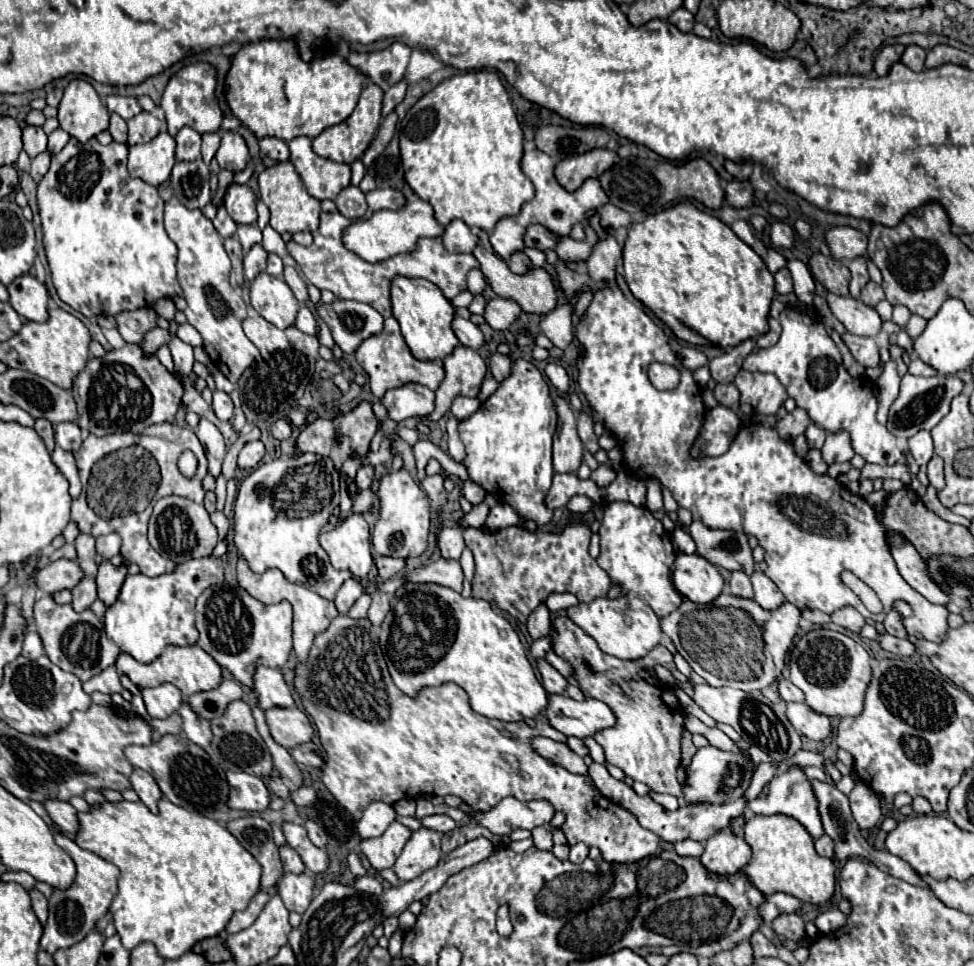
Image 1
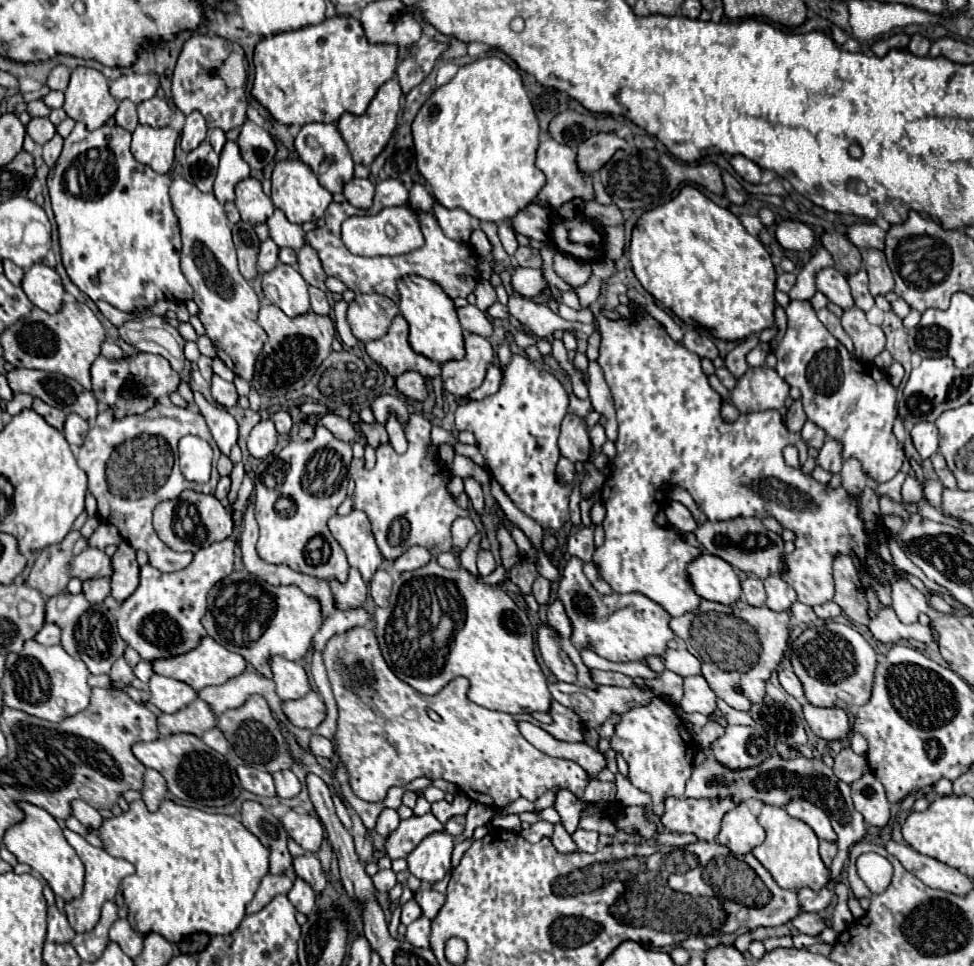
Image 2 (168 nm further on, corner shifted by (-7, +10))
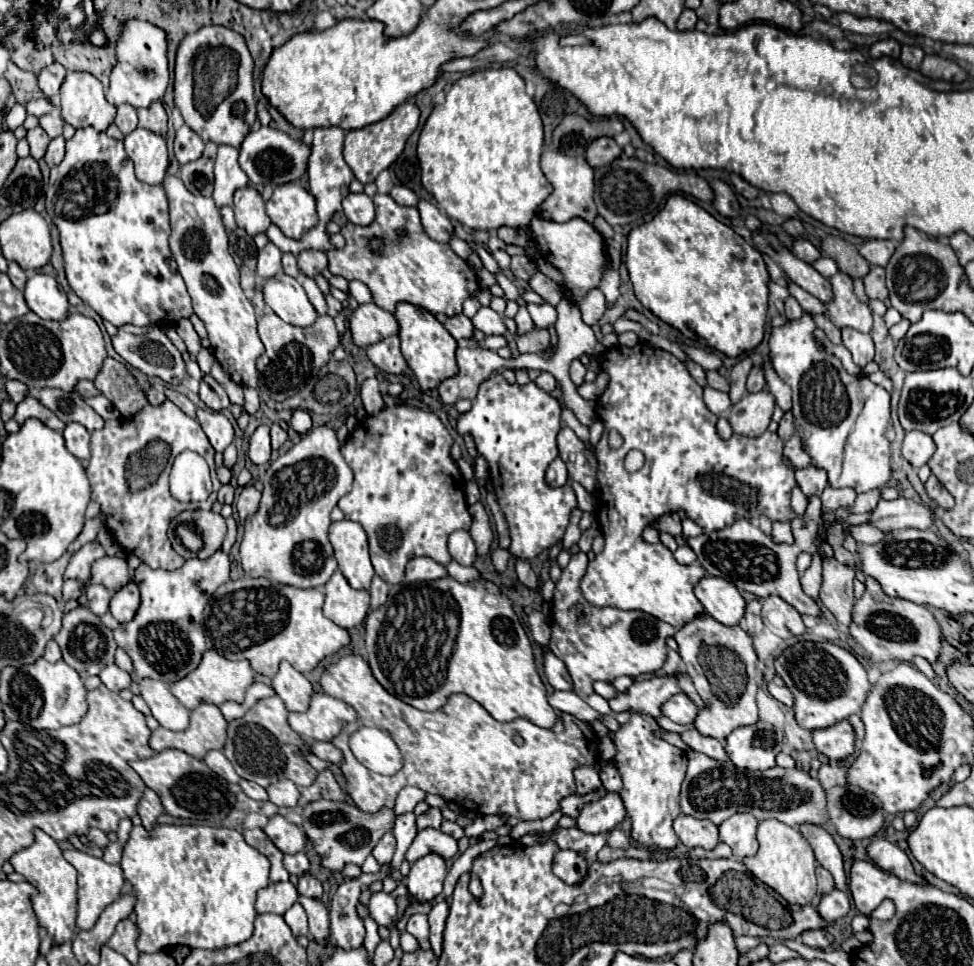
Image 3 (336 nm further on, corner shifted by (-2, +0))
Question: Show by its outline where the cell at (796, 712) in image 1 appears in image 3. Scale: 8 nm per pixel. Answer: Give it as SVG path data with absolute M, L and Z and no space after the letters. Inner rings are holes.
M838 721L834 727L814 729L812 741L818 753L830 759L846 759L854 753L854 729L848 721Z

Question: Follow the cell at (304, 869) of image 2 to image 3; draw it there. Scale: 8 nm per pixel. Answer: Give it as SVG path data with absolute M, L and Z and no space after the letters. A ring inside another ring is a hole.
M300 895L298 901L306 909L308 923L310 923L310 935L318 943L326 945L326 937L330 935L330 921L328 921L328 909L326 909L326 905L320 899L316 899L316 897L304 897L304 895Z

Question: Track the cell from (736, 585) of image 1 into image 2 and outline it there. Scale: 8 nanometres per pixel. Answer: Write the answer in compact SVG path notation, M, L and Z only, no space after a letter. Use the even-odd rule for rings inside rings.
M749 575L743 583L743 601L751 607L763 607L765 605L765 589L763 589L763 581L759 577Z

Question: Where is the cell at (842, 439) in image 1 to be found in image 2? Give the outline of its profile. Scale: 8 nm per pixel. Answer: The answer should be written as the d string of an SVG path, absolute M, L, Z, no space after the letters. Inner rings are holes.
M831 439L825 441L825 445L817 453L817 465L825 471L831 471L831 473L841 471L843 459L839 457L839 441L831 441Z

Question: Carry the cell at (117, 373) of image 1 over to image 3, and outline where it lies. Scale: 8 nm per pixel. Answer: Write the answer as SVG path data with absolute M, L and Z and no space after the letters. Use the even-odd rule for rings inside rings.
M82 379L82 381L76 385L76 391L78 391L82 397L96 397L96 395L100 395L100 391L98 391L96 385L94 385L94 381L90 381L90 379Z

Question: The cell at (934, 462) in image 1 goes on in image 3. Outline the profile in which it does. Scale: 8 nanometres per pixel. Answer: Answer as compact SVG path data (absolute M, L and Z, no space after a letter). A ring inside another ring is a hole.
M930 475L924 485L926 485L926 491L928 491L930 499L936 501L942 509L952 509L954 507L954 497L946 491L946 487L942 487L942 483L934 475Z

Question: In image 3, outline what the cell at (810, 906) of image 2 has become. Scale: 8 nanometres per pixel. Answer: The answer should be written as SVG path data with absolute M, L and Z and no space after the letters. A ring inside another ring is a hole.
M834 889L832 893L826 893L820 903L816 905L816 911L822 915L822 919L826 919L828 923L844 917L850 909L850 901L848 901L848 895L846 891L838 891Z

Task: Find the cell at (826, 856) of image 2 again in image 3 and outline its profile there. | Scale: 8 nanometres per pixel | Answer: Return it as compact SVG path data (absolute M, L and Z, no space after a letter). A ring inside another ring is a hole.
M816 867L816 877L818 877L818 891L824 895L824 893L830 893L834 889L834 879L830 875L830 871L826 871L824 867Z

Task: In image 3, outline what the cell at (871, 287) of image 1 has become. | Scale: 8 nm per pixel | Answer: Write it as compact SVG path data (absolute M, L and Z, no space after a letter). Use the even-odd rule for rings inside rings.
M870 267L870 273L864 277L864 287L866 287L866 295L870 299L886 299L888 297L888 289L884 283L884 269L882 267Z

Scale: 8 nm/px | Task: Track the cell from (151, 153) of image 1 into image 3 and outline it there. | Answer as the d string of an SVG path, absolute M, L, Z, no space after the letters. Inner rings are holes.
M138 127L124 137L124 149L132 159L136 177L140 181L148 185L162 185L168 167L168 149L164 137Z

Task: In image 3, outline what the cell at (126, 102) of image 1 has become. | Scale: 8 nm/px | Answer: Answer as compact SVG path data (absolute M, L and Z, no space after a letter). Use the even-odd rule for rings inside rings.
M132 19L116 45L118 63L110 75L110 87L106 99L112 105L128 103L136 109L150 107L150 103L160 101L168 87L168 59L166 59L166 33L152 23Z

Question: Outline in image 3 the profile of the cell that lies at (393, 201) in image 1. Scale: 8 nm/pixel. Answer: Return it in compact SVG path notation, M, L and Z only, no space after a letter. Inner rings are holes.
M376 193L376 219L366 227L350 222L342 227L342 235L346 239L344 249L326 251L328 269L332 275L340 275L348 281L362 281L378 307L394 313L397 303L408 301L414 305L422 305L430 313L446 313L458 315L462 313L462 303L466 297L478 291L476 273L470 269L466 259L460 259L450 245L442 245L432 241L420 223L420 215L416 207L398 205L390 195ZM370 237L382 237L384 247L380 255L370 253L368 241Z

